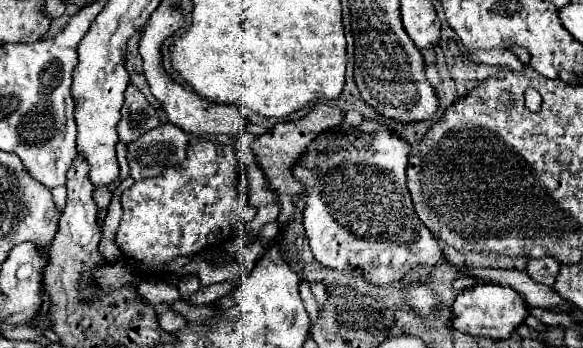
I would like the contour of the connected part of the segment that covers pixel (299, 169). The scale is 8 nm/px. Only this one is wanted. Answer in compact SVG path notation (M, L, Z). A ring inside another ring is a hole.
M370 118L356 128L338 126L318 134L310 142L308 150L298 158L292 168L292 176L304 184L302 222L312 254L324 268L338 272L352 272L360 268L366 282L378 288L390 288L414 268L434 268L446 260L442 246L414 212L414 204L406 188L406 164L410 152L412 146L400 134L390 130L384 122L378 124L374 118Z

